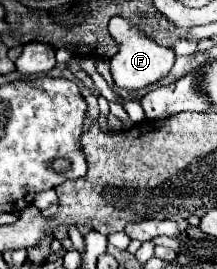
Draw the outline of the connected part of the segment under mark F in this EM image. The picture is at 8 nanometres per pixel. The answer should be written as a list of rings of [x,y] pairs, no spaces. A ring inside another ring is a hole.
[[[113,17],[109,21],[109,33],[119,43],[119,53],[111,59],[111,75],[117,87],[127,91],[139,91],[151,83],[157,83],[171,71],[175,53],[169,47],[161,47],[155,41],[147,39],[143,33],[131,27],[131,23],[127,23],[123,17]]]

